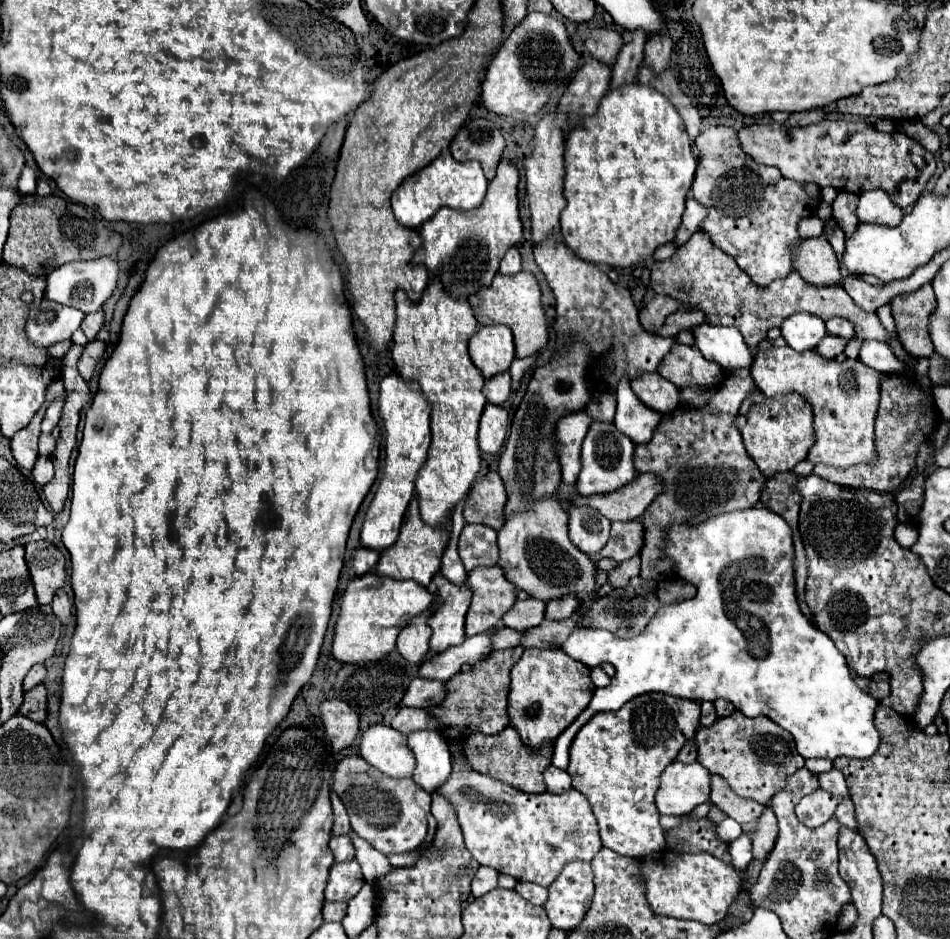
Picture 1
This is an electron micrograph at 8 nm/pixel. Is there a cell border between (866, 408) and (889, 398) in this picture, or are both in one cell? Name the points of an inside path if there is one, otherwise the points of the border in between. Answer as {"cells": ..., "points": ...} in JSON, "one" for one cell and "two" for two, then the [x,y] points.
{"cells":"two","points":[[815,465],[824,463],[825,465],[837,466],[839,469],[846,469],[861,463],[874,462],[875,417],[880,401],[880,384],[889,374]]}

